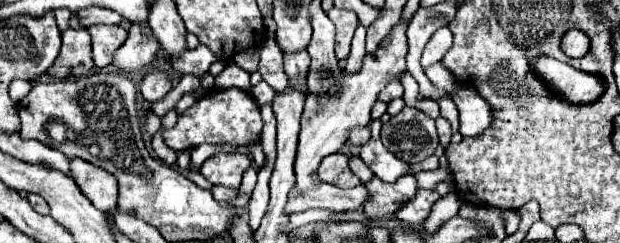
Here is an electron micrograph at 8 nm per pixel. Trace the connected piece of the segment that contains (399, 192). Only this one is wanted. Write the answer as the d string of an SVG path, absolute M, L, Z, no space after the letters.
M411 174L401 176L397 182L393 183L371 178L364 185L367 192L371 192L371 200L367 200L367 204L365 204L367 218L383 218L387 214L397 212L401 208L401 204L405 204L417 192L417 184Z

